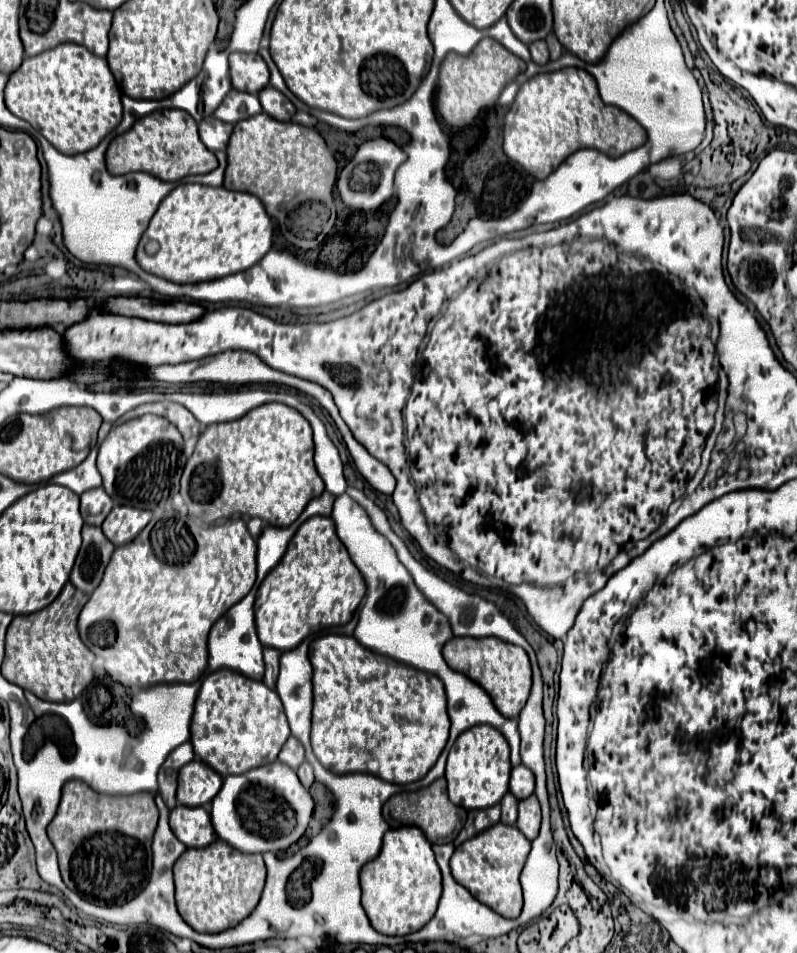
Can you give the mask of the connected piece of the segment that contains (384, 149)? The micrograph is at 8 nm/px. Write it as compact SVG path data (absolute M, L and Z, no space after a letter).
M376 138L364 142L354 158L338 176L338 192L346 206L354 210L376 210L394 194L394 172L406 160L406 154L388 138Z

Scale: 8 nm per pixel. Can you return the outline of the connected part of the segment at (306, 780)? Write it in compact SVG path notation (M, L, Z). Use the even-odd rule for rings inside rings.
M304 762L304 764L296 770L296 774L298 774L298 780L302 782L304 788L310 788L310 786L312 786L312 782L314 782L314 774L312 774L312 766L310 766L308 762Z

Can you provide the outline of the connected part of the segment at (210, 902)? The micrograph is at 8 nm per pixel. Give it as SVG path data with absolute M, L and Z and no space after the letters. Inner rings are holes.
M224 840L206 848L186 848L174 864L176 904L186 924L198 932L220 932L242 922L258 904L264 890L266 866L262 854L244 854Z

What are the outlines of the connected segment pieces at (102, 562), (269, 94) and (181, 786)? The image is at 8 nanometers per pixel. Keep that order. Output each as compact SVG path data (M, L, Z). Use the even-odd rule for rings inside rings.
M86 524L82 528L82 548L70 574L70 582L74 584L74 588L92 594L102 580L104 568L110 562L112 552L114 544L110 544L102 528Z
M266 86L264 90L260 90L258 98L260 98L264 112L276 120L290 120L296 112L294 104L280 90L276 90L272 86Z
M192 760L178 774L178 802L184 806L204 806L222 788L222 776L202 760Z

